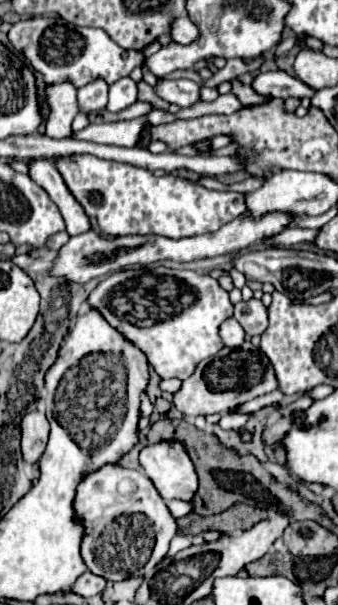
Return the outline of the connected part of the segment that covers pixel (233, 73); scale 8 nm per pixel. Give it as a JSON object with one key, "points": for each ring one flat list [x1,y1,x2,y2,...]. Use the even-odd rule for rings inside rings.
{"points":[[263,57,257,58,249,64,244,63,242,59,228,59,226,65,219,69,210,79,204,82,204,85,210,88,216,88,221,83,236,78,247,72,259,70,264,61]]}

